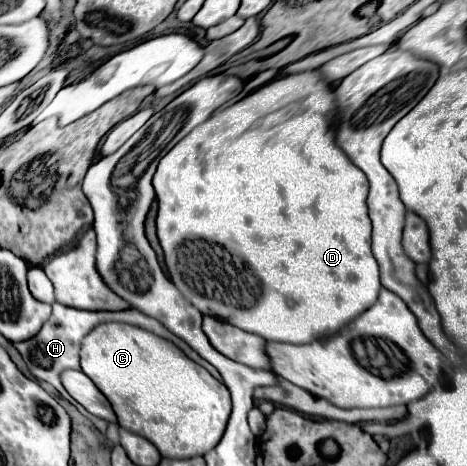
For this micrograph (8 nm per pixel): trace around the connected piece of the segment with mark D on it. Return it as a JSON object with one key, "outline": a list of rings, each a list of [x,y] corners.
{"outline":[[[305,70],[305,72],[295,72],[287,74],[281,78],[275,78],[273,82],[267,82],[265,86],[257,88],[255,92],[247,94],[239,102],[221,108],[213,112],[201,126],[191,130],[183,140],[179,140],[159,162],[157,172],[153,176],[153,186],[159,202],[159,212],[157,212],[157,236],[165,254],[165,264],[169,270],[169,276],[173,284],[179,290],[185,290],[189,294],[189,282],[183,280],[183,274],[177,270],[177,248],[185,240],[207,240],[207,242],[217,242],[229,250],[229,254],[237,254],[237,258],[245,258],[249,266],[253,266],[253,272],[263,282],[263,298],[257,302],[253,308],[245,310],[229,310],[229,314],[221,314],[221,320],[245,330],[253,332],[265,340],[275,340],[275,342],[291,342],[291,344],[305,344],[315,340],[315,336],[321,334],[335,334],[339,332],[345,324],[349,324],[353,318],[363,314],[373,302],[377,300],[377,294],[381,290],[381,280],[379,280],[379,266],[375,262],[375,256],[371,252],[371,222],[367,216],[367,190],[369,182],[365,182],[365,174],[349,162],[347,154],[335,144],[335,128],[333,128],[333,112],[335,112],[335,94],[331,84],[323,78],[319,70]]]}

